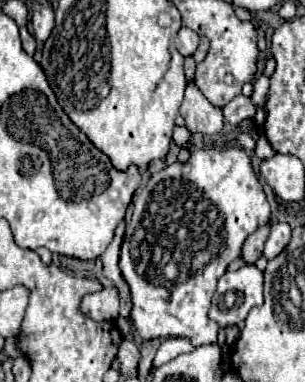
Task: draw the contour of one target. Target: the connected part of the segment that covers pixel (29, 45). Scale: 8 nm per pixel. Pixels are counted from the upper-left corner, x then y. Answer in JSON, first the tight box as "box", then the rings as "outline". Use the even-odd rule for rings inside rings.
{"box":[20,26,36,56],"outline":[[[22,26],[22,28],[20,28],[20,40],[22,40],[24,50],[32,56],[32,54],[34,54],[34,50],[36,50],[36,40],[32,38],[32,34],[28,32],[28,28],[26,28],[26,26]]]}

